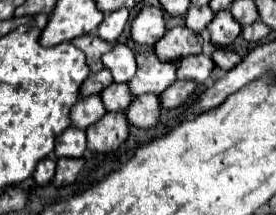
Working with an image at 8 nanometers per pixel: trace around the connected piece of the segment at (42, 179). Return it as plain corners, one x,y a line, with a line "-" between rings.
47,157
47,159
39,161
39,165
37,165
35,173
33,173
33,179
35,179
35,183
37,183
37,185
45,187
45,185
49,185
49,183
51,183
53,175
55,175
55,161
53,161
51,157

